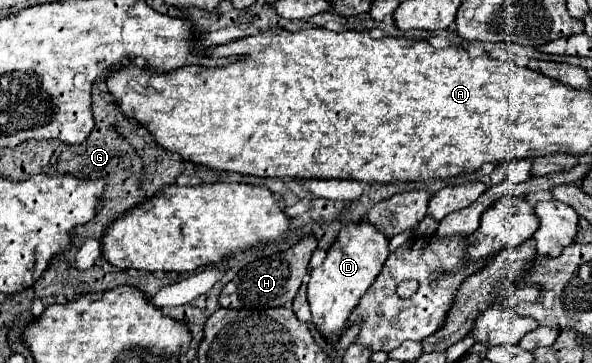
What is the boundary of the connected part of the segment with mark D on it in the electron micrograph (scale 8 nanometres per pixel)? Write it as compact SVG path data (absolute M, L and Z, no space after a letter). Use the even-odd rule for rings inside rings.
M350 222L340 230L336 242L328 248L324 262L310 272L308 302L312 310L312 322L324 336L338 340L346 330L348 316L358 306L370 284L376 280L390 254L388 244L390 240L370 222Z

